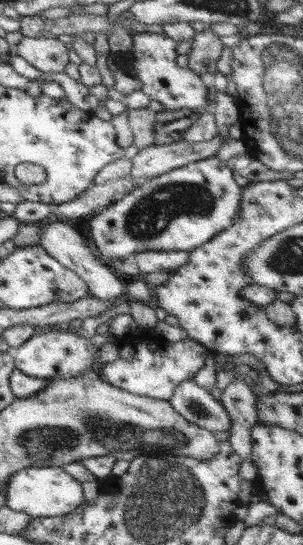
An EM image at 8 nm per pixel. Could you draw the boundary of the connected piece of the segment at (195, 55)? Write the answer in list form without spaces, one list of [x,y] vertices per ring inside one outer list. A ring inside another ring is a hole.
[[[209,26],[196,33],[192,41],[192,49],[188,53],[188,64],[191,70],[199,74],[215,74],[219,72],[218,62],[223,54],[221,38]]]

